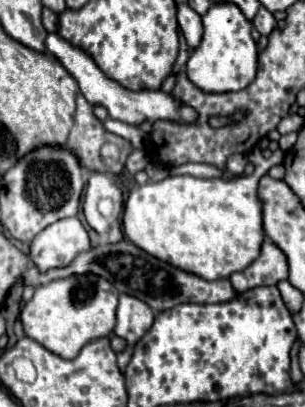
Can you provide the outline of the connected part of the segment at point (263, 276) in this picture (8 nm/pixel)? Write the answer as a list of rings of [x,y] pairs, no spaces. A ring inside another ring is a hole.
[[[265,241],[261,247],[261,255],[243,271],[237,271],[229,277],[235,291],[247,291],[259,285],[277,285],[279,281],[287,279],[287,257],[285,253],[273,243]]]

